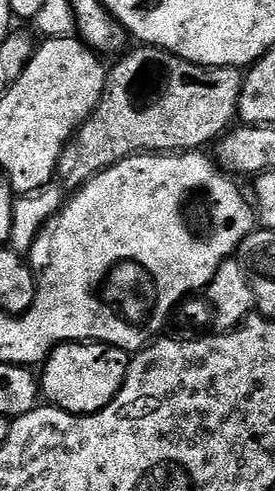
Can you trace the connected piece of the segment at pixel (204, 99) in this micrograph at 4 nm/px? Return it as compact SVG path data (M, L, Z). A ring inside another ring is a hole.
M141 45L136 49L140 50L132 51L126 58L121 57L121 62L107 71L99 106L65 146L58 167L58 182L65 191L79 190L103 170L109 170L135 154L199 151L207 142L215 143L233 125L244 83L244 74L237 67L199 66L154 46Z

